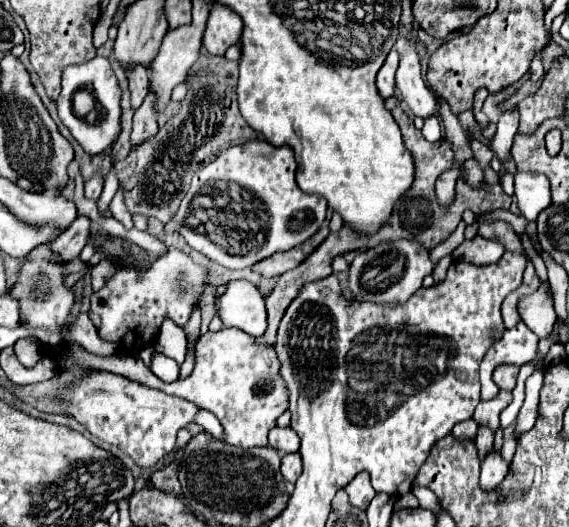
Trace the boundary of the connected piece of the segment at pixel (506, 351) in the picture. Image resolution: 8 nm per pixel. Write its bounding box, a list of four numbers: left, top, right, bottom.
[479,322,543,401]

